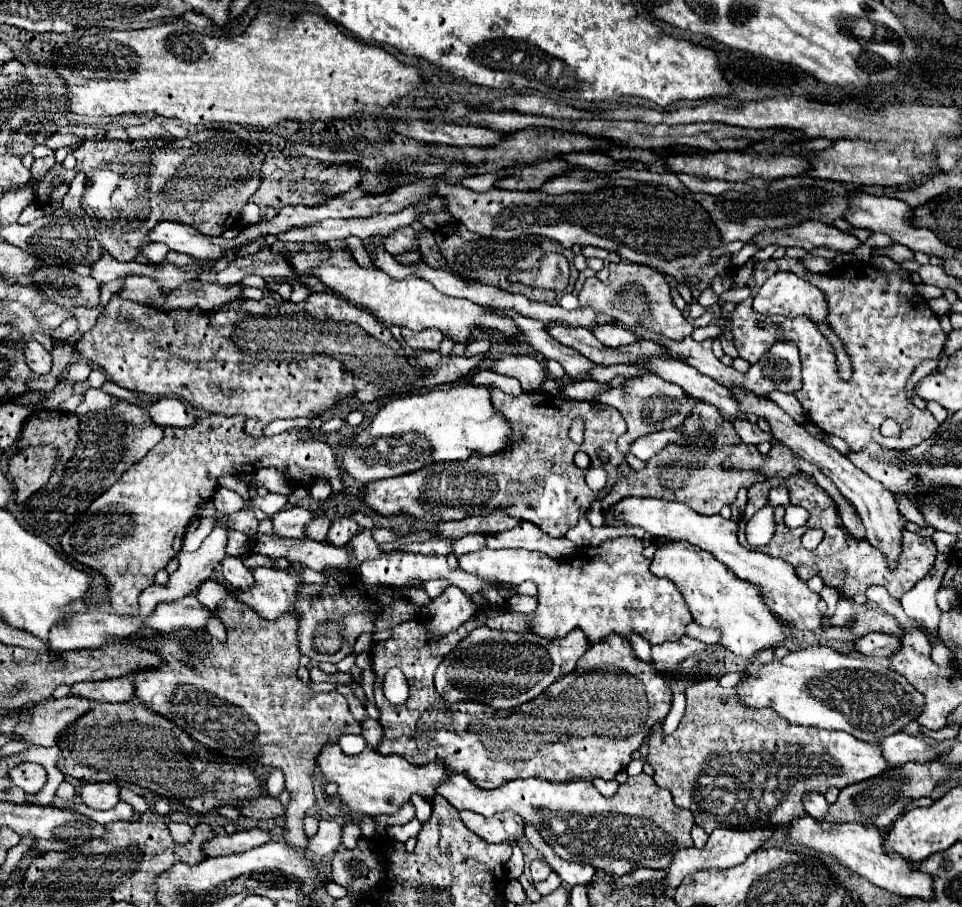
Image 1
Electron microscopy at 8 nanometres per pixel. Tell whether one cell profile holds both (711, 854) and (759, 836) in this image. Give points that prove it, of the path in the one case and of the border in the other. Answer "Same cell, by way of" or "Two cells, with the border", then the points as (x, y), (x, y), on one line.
Same cell, by way of (737, 844)

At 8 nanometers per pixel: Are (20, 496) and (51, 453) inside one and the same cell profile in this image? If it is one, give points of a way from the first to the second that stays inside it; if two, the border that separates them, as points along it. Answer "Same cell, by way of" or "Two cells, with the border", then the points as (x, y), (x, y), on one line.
Same cell, by way of (23, 494)

